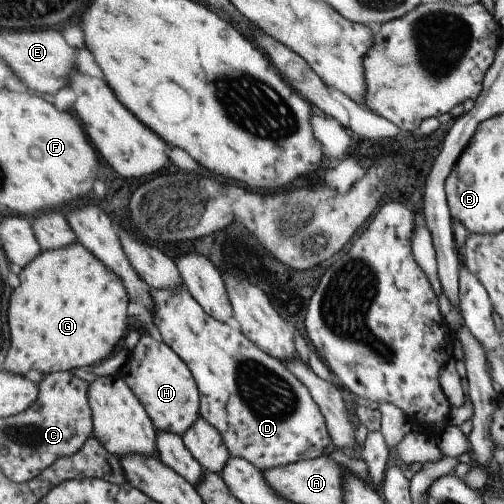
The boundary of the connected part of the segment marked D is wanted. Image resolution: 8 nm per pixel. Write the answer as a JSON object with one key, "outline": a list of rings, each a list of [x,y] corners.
{"outline":[[[185,285],[166,289],[150,287],[150,293],[155,303],[153,324],[192,370],[200,392],[200,414],[219,429],[233,457],[247,459],[264,471],[322,455],[330,438],[325,417],[310,396],[308,386],[295,373],[249,340],[235,324],[211,316]]]}

